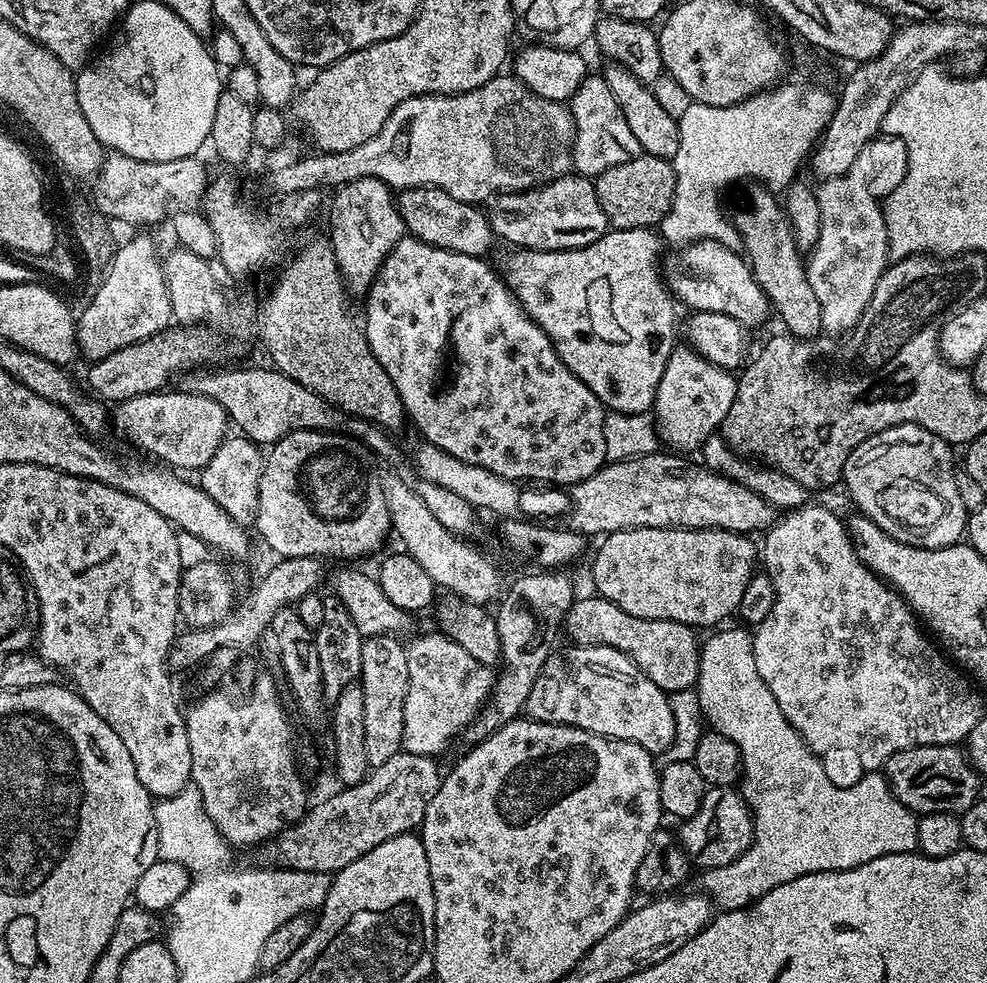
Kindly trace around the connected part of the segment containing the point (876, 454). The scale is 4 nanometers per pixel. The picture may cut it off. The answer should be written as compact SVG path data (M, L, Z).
M899 424L893 428L882 430L878 434L874 434L870 438L866 438L866 442L862 442L858 446L854 446L854 450L850 450L850 458L846 458L846 466L842 477L843 487L848 487L848 492L852 495L852 500L857 504L859 515L870 518L881 528L886 534L890 534L890 538L894 538L898 542L902 542L911 548L945 548L951 544L957 543L965 535L969 509L962 506L962 497L958 495L958 482L956 481L957 465L952 465L953 449L942 438L938 438L934 434L930 434L930 430L926 430L917 424Z

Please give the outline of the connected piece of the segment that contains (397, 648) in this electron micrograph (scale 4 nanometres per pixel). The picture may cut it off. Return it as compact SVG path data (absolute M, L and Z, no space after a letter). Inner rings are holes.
M390 636L367 637L362 646L362 670L358 681L366 702L366 762L369 769L382 766L404 747L402 726L408 689L408 650L405 641Z

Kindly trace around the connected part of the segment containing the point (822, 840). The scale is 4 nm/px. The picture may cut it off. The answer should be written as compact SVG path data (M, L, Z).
M744 626L728 627L713 631L713 636L701 643L694 691L698 694L707 727L730 738L740 751L742 779L738 791L752 811L752 841L737 860L730 862L730 866L709 868L701 875L704 876L700 880L704 887L701 888L703 895L720 910L746 908L770 894L774 886L782 886L782 882L794 882L794 878L802 878L806 874L850 870L886 854L917 851L917 813L893 798L887 780L879 771L868 773L849 788L834 786L826 774L824 763L807 748L786 714L782 714L782 706L774 702L770 686L762 682L752 653L752 632Z

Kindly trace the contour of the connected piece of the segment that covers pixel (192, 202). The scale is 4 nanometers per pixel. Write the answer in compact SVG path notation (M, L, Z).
M109 153L93 181L93 207L111 221L140 226L167 221L172 213L196 210L207 195L210 182L210 175L199 160L187 156L170 162L142 162L129 155Z

